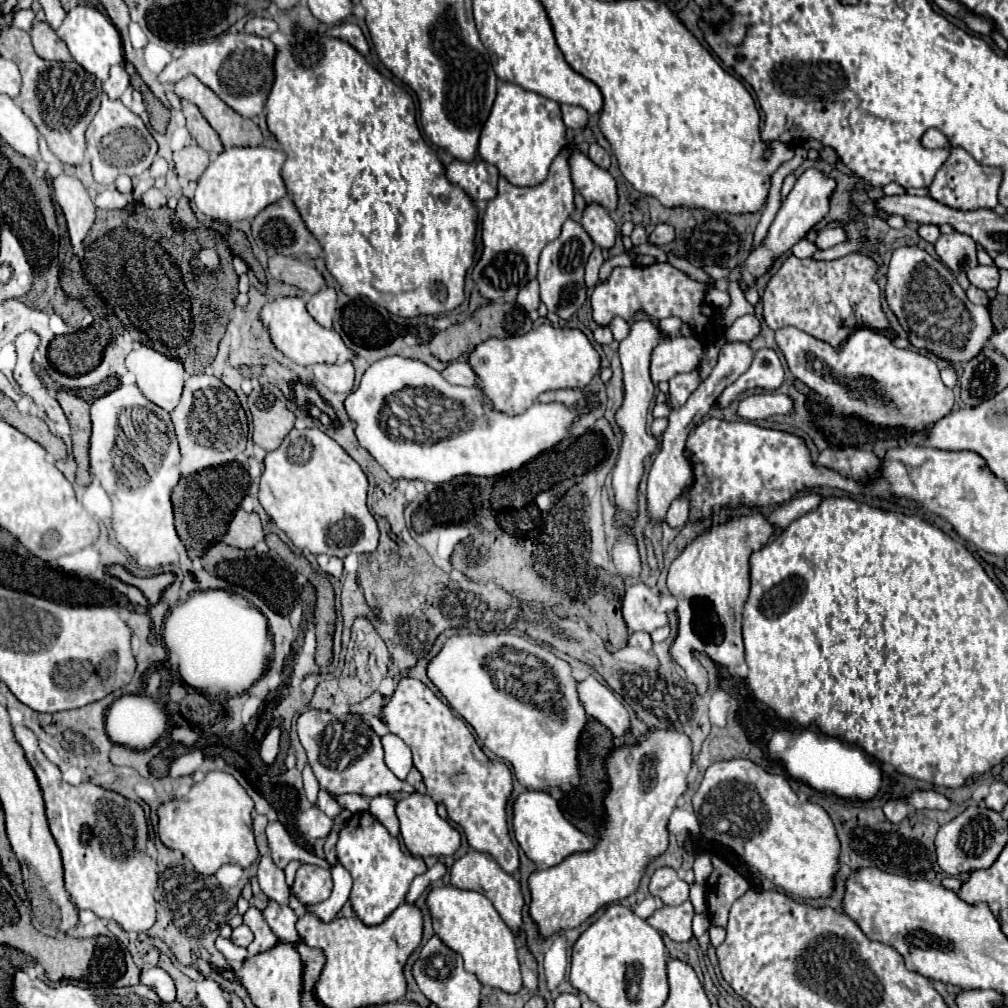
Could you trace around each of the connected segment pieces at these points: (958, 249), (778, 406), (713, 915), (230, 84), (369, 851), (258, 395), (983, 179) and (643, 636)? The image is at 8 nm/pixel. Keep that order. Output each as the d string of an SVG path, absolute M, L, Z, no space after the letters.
M942 234L936 242L936 252L952 272L968 272L970 268L978 266L976 242L966 234Z
M754 394L740 402L738 414L744 420L756 422L774 414L792 414L794 400L786 394Z
M712 856L712 866L714 870L706 880L708 916L712 926L724 928L728 922L730 906L750 890L750 884L718 856Z
M226 32L210 42L180 44L172 52L172 62L158 74L162 84L174 84L180 78L192 74L204 82L214 94L218 94L232 110L244 118L262 114L268 90L272 88L272 58L276 46L268 38L256 34Z
M354 814L350 818L350 822L340 832L336 852L338 860L352 874L354 880L350 904L356 916L368 926L384 922L384 918L404 902L410 882L418 874L426 872L424 860L406 854L398 838L392 838L388 830L372 814Z
M270 384L270 390L254 388L248 394L248 408L252 412L252 440L268 450L276 450L282 438L294 426L294 414L286 408L286 398L282 392Z
M952 148L950 158L944 162L928 186L928 196L940 204L946 204L956 210L980 210L998 206L998 188L1002 184L1002 170L978 164L966 150Z
M646 632L630 634L630 640L628 640L628 644L632 644L632 646L640 646L642 650L650 650L650 648L652 648L652 640L650 640L650 636L648 636Z

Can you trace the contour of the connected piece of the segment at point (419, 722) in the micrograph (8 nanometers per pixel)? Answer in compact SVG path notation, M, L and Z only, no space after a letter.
M404 676L390 702L382 706L380 718L388 730L412 750L414 766L422 774L426 794L444 804L448 818L464 832L474 850L490 854L508 874L518 870L518 850L510 840L506 824L506 802L512 792L512 774L504 762L490 760L460 716L456 716L432 690L416 678Z

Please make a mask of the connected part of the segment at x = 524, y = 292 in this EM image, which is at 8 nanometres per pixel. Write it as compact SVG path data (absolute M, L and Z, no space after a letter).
M530 280L520 292L518 292L518 304L524 306L528 312L538 310L540 296L538 296L538 280Z

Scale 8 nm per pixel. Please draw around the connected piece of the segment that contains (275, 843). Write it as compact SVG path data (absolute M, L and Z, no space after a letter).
M270 822L266 828L266 836L268 836L272 860L280 868L286 868L286 864L290 860L298 860L302 864L317 864L327 869L331 868L325 859L321 859L298 846L280 822Z

